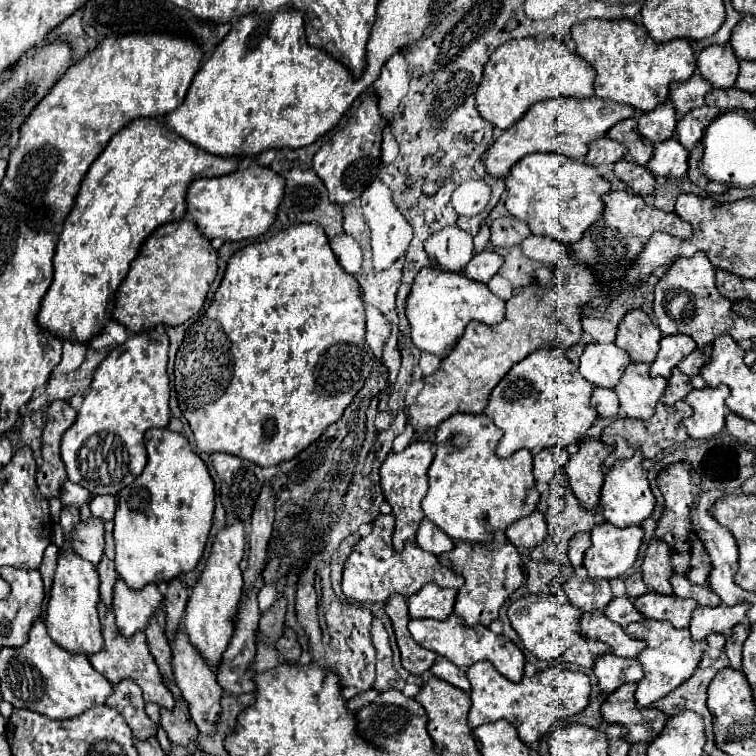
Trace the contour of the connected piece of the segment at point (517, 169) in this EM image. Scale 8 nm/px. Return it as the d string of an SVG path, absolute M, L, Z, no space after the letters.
M556 152L524 156L512 166L504 182L508 192L506 210L514 218L524 220L532 234L552 236L562 244L578 242L586 228L602 218L602 194L610 192L610 182L604 180L594 166Z

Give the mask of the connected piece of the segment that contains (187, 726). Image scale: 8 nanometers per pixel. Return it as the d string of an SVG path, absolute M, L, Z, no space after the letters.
M176 702L176 708L174 710L164 710L162 708L160 714L162 714L160 726L166 730L168 738L174 744L186 746L194 738L198 738L198 728L192 722L192 716L188 712L188 704L186 702Z

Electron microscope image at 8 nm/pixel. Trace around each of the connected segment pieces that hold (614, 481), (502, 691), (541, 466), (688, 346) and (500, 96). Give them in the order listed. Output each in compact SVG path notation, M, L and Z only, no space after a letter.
M634 452L632 458L628 460L620 460L616 462L606 478L604 478L604 486L602 486L602 494L600 494L600 504L602 504L602 514L606 518L606 522L618 526L618 528L626 528L630 524L642 524L646 518L650 518L654 506L656 506L656 498L650 490L648 478L644 474L642 468L642 452Z
M482 660L472 664L466 674L472 684L472 690L470 690L472 708L468 714L470 728L474 730L482 724L504 718L516 728L524 744L532 744L540 740L552 724L556 724L562 718L574 716L588 706L588 696L590 696L588 676L582 672L572 672L568 668L554 666L544 672L538 672L532 678L524 676L520 682L510 682L492 666L492 662Z
M544 448L534 456L534 468L532 474L536 482L550 484L554 474L566 466L570 454L566 448Z
M674 334L674 336L664 336L660 340L660 352L658 358L652 362L650 376L664 376L670 378L672 368L686 358L690 352L696 350L696 344L690 336L686 334Z
M556 38L510 40L496 48L496 52L486 62L484 78L476 92L476 108L484 120L492 122L500 130L506 130L516 124L536 102L544 102L556 96L592 96L592 82L594 70L582 62L578 54L570 52L564 42Z

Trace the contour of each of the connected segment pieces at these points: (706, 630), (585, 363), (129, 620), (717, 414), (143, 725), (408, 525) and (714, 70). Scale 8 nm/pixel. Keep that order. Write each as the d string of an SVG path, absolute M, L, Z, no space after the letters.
M738 602L736 606L716 606L716 608L702 608L698 606L692 612L690 632L694 640L704 640L708 634L730 634L734 626L746 620L746 608L750 608L746 602Z
M586 344L580 356L580 374L594 386L614 388L630 364L630 356L616 344Z
M118 580L114 586L112 612L122 636L134 636L134 632L142 632L160 606L162 594L158 592L156 584L148 584L138 592L126 588L122 580Z
M722 384L716 388L692 390L686 396L686 402L692 406L694 414L690 418L684 418L682 424L688 430L690 438L712 438L724 428L724 418L728 414L726 408L728 394L730 388Z
M132 680L114 684L114 694L106 700L106 704L110 708L116 708L124 716L124 720L132 728L136 740L148 740L150 736L156 736L158 724L154 724L148 718L148 714L144 710L146 702L142 698L142 690Z
M416 440L404 452L388 454L384 464L380 466L382 492L384 492L384 498L388 500L388 504L392 506L392 514L396 518L396 532L392 538L396 552L400 552L404 548L406 540L414 540L416 528L424 518L420 502L428 492L428 468L432 466L432 458L434 458L432 444L424 442L424 440Z
M708 46L698 54L698 70L704 80L714 88L732 88L738 76L738 58L732 48L726 46Z

